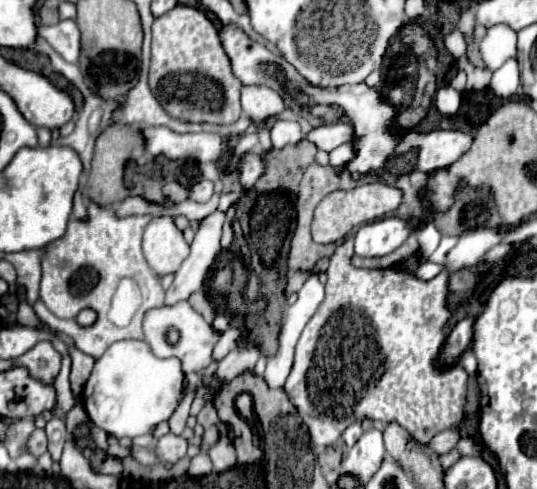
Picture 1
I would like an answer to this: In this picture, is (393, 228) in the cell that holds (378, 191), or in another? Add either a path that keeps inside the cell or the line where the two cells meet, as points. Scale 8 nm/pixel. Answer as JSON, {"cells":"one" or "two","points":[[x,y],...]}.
{"cells":"two","points":[[352,234],[355,230],[359,228],[359,226],[373,223],[374,221],[381,220],[381,218],[392,216]]}

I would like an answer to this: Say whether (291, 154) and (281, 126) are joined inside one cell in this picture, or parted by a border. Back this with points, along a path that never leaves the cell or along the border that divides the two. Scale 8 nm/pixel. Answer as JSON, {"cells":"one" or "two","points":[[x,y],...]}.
{"cells":"two","points":[[273,148],[283,149],[286,145],[299,143],[300,141],[302,141],[302,139],[305,139],[306,137]]}

